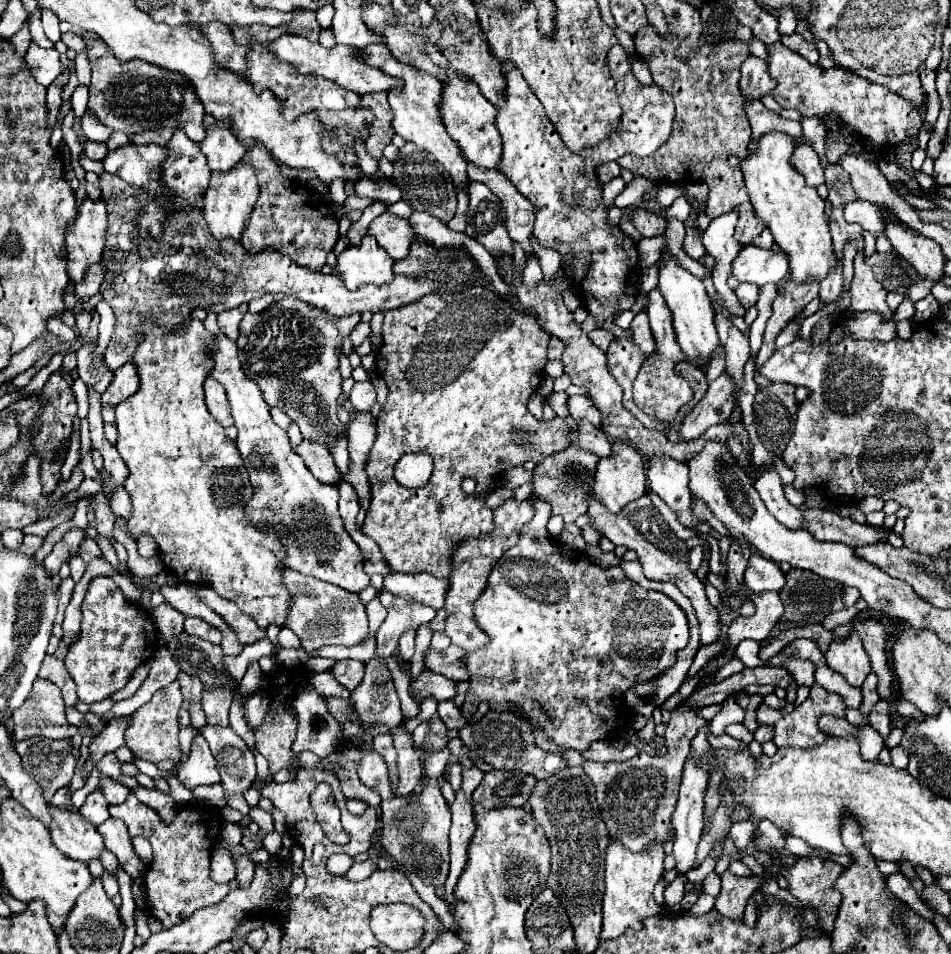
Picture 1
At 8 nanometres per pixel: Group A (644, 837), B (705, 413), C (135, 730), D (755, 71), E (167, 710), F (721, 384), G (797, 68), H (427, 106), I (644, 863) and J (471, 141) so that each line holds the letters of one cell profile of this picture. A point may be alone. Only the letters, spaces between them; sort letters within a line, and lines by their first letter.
A
B F
C E
D
G
H
I
J

